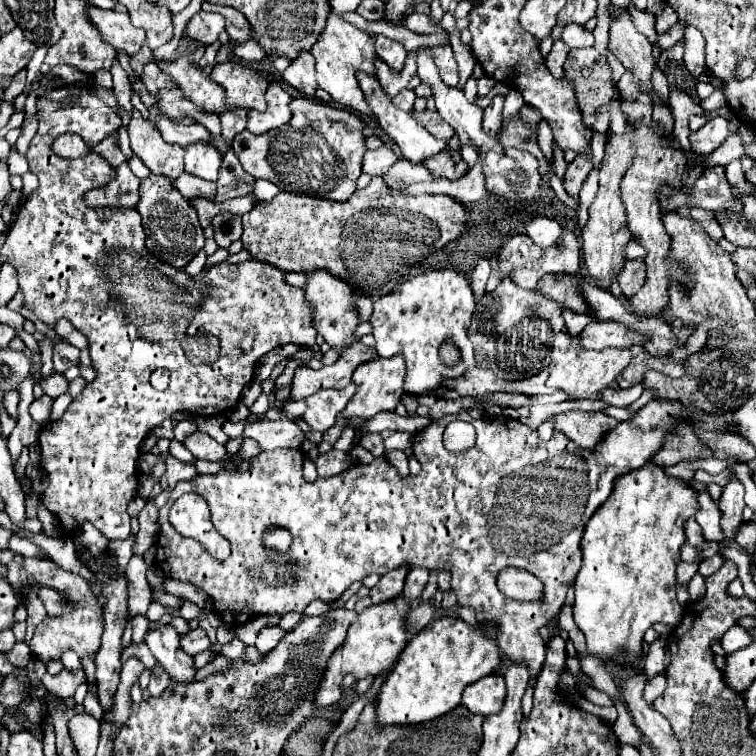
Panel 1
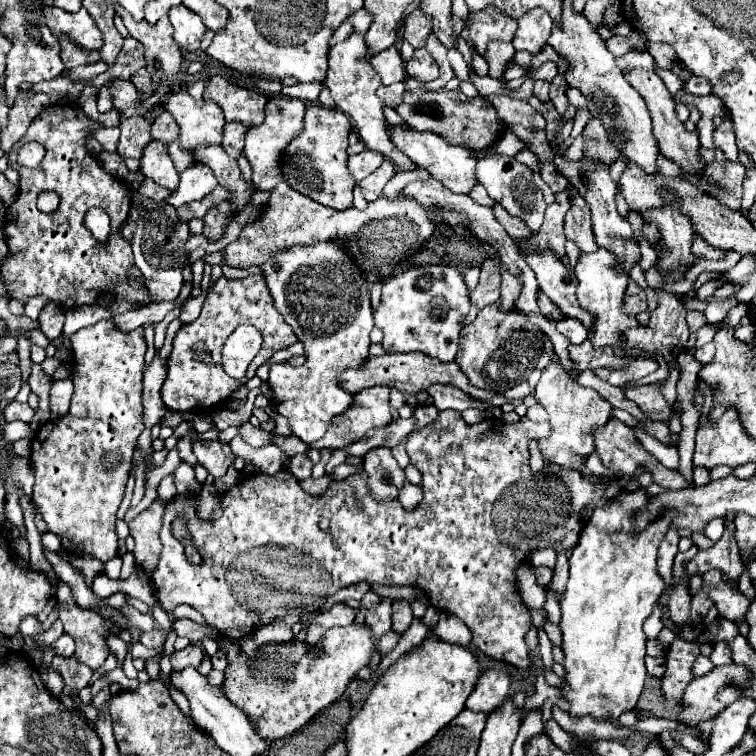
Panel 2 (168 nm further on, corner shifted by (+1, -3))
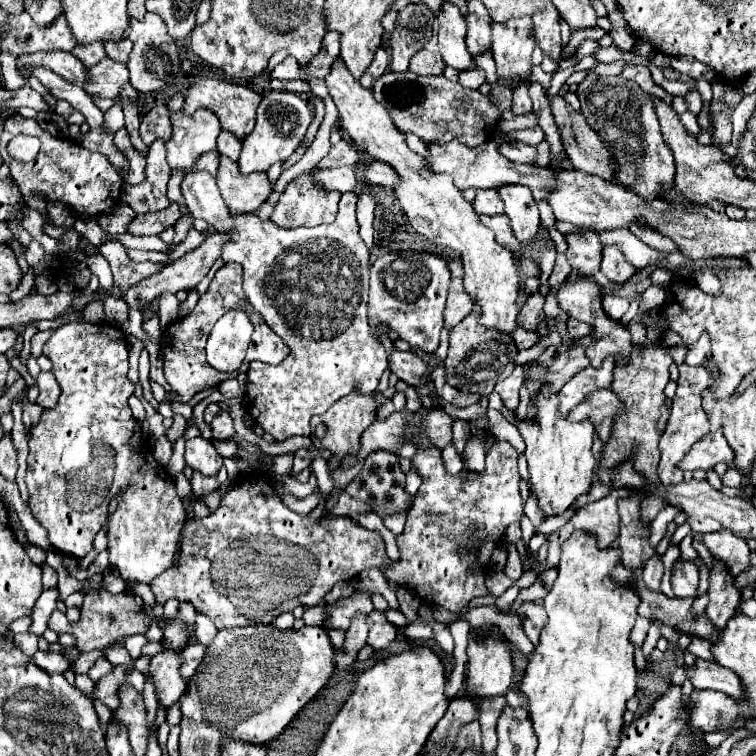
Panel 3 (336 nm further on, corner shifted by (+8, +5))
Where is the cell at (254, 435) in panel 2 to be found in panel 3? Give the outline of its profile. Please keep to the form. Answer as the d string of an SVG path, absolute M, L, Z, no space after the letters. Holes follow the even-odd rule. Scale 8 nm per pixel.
M223 410L219 416L215 416L215 420L211 422L211 428L213 428L213 436L217 440L225 440L225 438L231 438L235 434L233 418L229 416L227 410Z

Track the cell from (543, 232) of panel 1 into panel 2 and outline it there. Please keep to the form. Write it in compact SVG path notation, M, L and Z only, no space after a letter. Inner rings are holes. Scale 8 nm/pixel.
M494 204L494 216L496 216L496 220L504 226L504 230L514 238L514 240L524 240L524 238L528 238L530 236L530 232L526 232L528 228L526 228L526 224L522 222L522 220L516 220L514 216L510 218L508 216L508 212L504 212L504 208L500 206L500 204Z

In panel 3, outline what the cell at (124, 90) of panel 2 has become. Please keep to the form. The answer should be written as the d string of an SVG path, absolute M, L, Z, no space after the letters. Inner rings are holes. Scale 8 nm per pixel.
M37 52L29 56L19 56L17 66L19 64L43 64L45 68L51 68L53 72L57 72L67 82L79 88L85 88L91 80L89 68L71 52Z

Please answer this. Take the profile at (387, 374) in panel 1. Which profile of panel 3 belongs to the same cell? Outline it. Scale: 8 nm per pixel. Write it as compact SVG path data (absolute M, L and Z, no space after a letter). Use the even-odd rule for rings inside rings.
M351 392L349 396L337 400L325 414L311 418L311 428L313 428L311 442L319 448L329 448L333 456L343 460L343 456L355 454L359 450L359 438L371 426L371 422L375 422L375 410L377 410L377 402L371 394Z

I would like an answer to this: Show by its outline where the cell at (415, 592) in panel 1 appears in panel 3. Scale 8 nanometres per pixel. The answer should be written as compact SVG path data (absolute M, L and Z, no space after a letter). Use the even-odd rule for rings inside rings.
M373 610L367 620L369 620L369 640L367 640L369 646L373 646L375 650L387 648L397 636L397 626L393 626L385 618L385 612L381 610Z

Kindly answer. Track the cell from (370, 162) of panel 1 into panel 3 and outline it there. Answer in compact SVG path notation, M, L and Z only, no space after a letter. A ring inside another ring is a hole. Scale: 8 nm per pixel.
M341 140L331 148L331 152L317 164L317 168L339 168L347 164L355 164L361 160L361 152L353 148L347 140Z

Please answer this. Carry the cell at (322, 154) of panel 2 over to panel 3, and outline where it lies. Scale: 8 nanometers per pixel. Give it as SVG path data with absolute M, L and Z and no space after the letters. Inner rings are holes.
M311 172L299 174L287 184L271 220L283 228L329 224L337 216L341 194L319 188Z

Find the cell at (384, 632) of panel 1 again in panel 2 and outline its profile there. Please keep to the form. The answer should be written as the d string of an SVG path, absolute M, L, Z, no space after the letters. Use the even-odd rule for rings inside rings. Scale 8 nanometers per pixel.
M354 622L344 628L330 628L314 648L306 648L304 642L264 644L252 658L240 648L234 662L224 670L224 694L246 712L258 736L268 742L282 740L344 694L356 672L368 666L372 652L376 652L376 644L370 630Z

